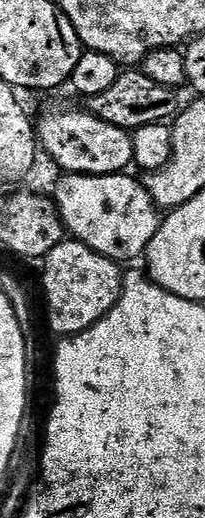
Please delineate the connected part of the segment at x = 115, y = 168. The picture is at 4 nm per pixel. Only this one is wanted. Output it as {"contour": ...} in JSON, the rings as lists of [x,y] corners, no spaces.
{"contour":[[[86,109],[80,111],[51,111],[37,119],[38,142],[42,150],[51,154],[51,159],[59,167],[64,167],[64,172],[73,175],[118,175],[128,170],[135,161],[133,153],[132,132],[123,127],[109,125],[109,121],[101,121],[101,117],[92,115]]]}

